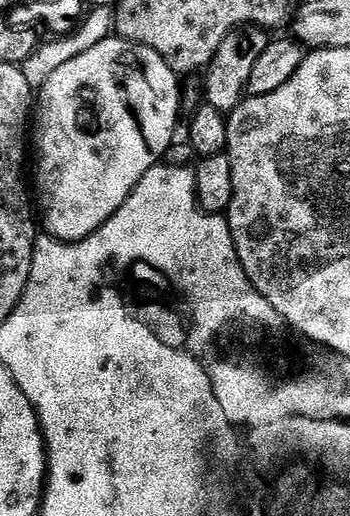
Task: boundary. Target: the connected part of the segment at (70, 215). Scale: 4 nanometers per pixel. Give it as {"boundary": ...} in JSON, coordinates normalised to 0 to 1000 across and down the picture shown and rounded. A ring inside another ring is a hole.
{"boundary":[[[311,68],[283,87],[289,103],[249,97],[149,138],[129,165],[111,172],[111,194],[100,203],[100,382],[111,391],[114,434],[126,450],[163,467],[206,471],[260,457],[294,432],[306,432],[317,417],[329,417],[329,409],[340,409],[340,401],[351,401],[397,347],[409,347],[409,339],[469,306],[460,302],[480,293],[494,273],[506,225],[523,213],[523,180],[357,180],[351,169],[340,169],[351,153],[346,122],[357,114],[340,85],[326,70]],[[243,211],[311,211],[311,219],[323,219],[323,227],[346,227],[346,234],[266,234],[266,219],[243,219]]]}

